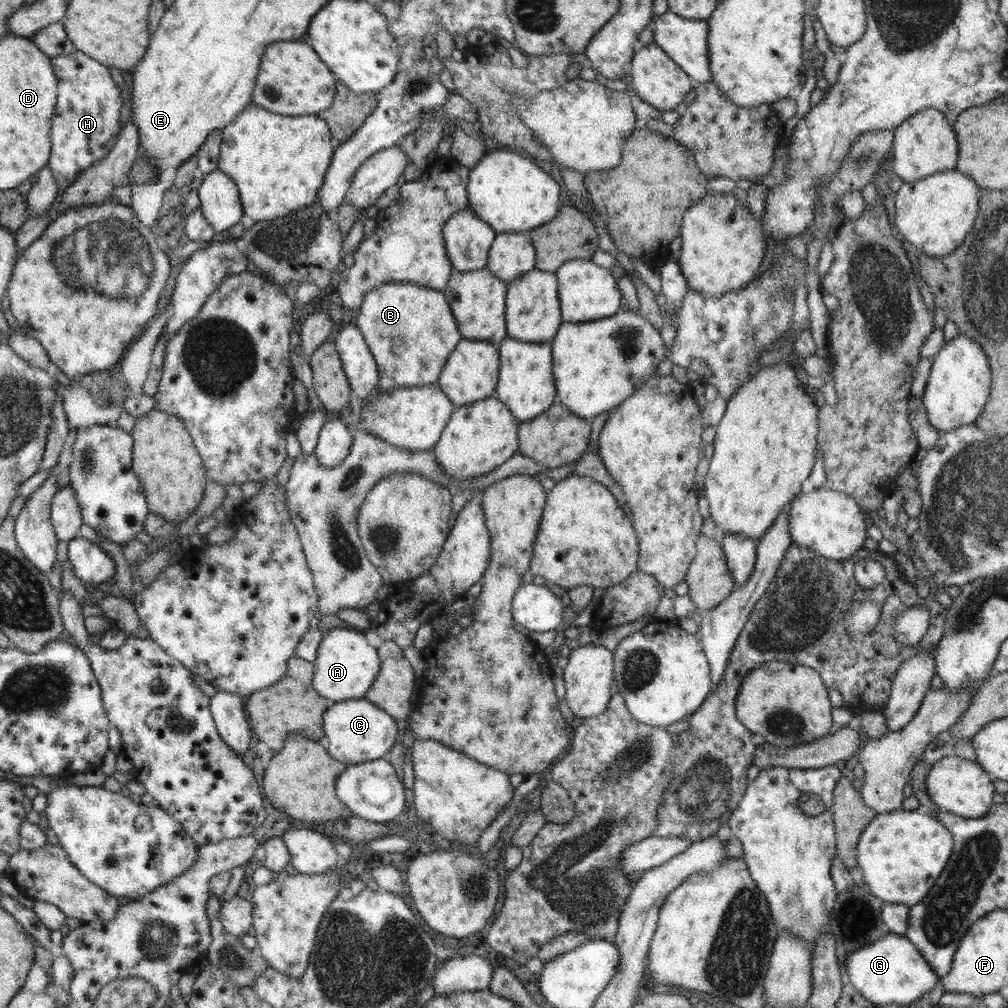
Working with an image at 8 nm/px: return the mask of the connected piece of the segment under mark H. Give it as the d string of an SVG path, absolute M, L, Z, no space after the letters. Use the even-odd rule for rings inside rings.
M82 51L51 57L57 83L57 102L51 127L51 156L48 162L52 176L60 188L66 188L92 163L106 158L112 146L118 140L120 132L120 110L126 104L121 96L121 89L110 76L109 67L100 64Z

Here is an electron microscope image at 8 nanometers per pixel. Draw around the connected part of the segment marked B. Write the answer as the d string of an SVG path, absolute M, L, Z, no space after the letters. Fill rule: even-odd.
M384 283L364 295L360 314L352 322L360 329L380 373L376 391L436 383L448 356L463 339L442 291L412 283Z

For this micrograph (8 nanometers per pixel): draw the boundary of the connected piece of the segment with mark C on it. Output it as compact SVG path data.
M363 698L339 701L324 713L324 733L328 738L328 752L346 765L375 761L388 757L396 744L396 721L384 710Z

